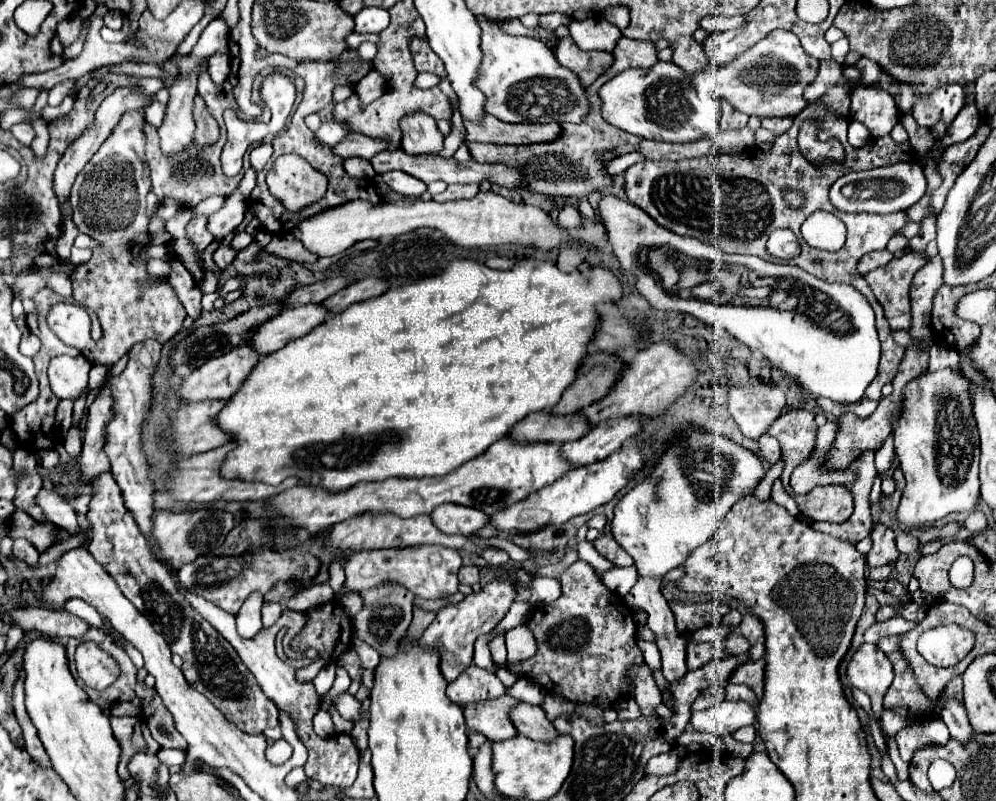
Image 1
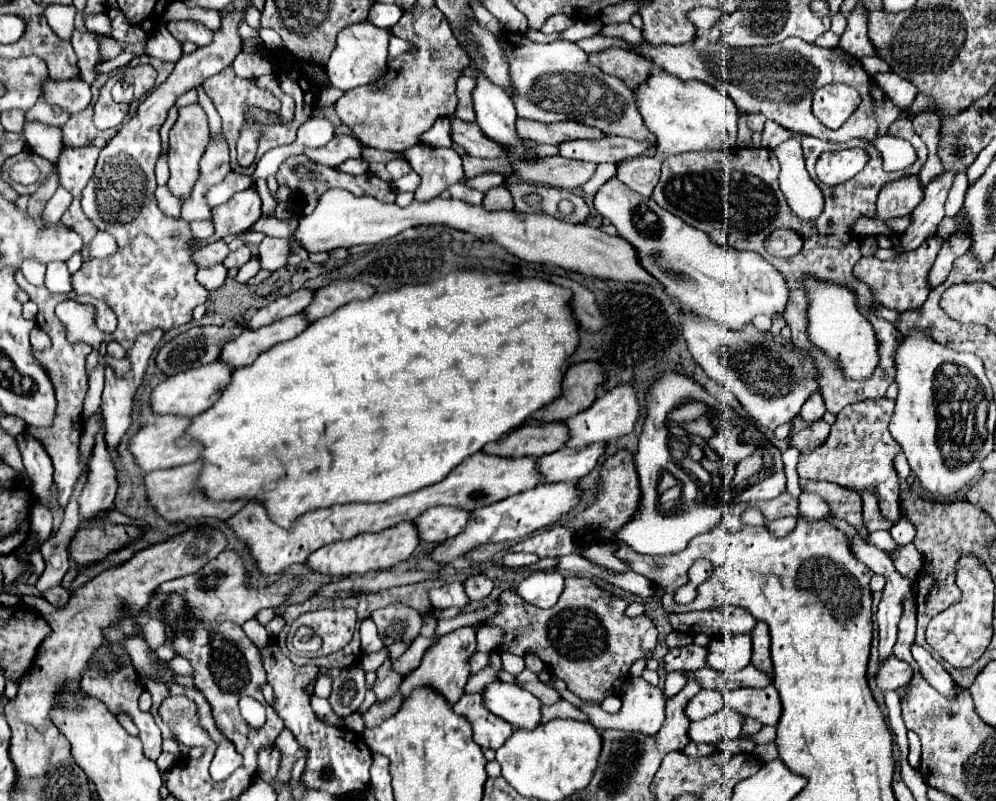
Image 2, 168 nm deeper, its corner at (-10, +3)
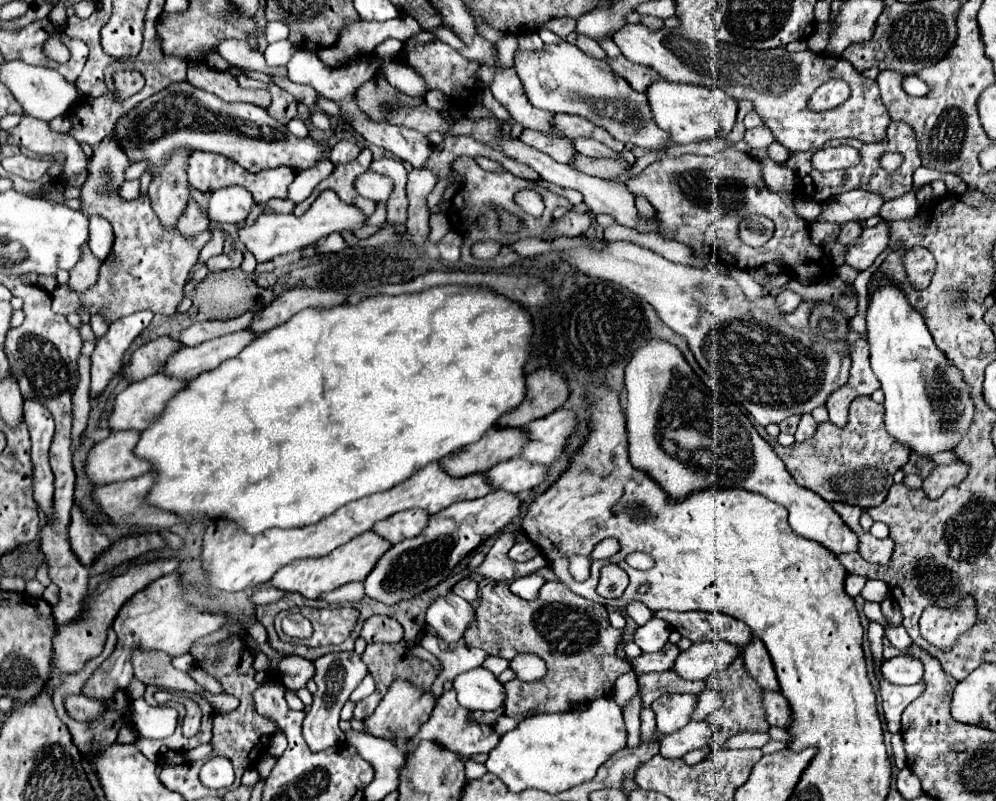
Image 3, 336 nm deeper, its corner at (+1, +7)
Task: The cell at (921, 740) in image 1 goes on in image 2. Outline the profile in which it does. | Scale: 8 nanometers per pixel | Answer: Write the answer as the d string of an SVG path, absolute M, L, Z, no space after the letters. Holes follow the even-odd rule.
M909 732L909 764L919 767L921 760L921 742L915 732Z

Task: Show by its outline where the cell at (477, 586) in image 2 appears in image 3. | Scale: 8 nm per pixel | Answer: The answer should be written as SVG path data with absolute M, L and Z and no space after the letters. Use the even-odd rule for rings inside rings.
M464 578L464 580L460 580L458 584L454 584L452 592L458 594L460 598L468 600L468 602L474 602L474 600L478 598L478 582L472 580L472 578Z

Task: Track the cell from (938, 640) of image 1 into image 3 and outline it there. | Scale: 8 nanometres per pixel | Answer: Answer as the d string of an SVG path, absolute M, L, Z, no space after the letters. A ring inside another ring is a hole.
M968 596L958 608L942 610L938 606L926 608L920 618L920 634L938 648L950 648L960 634L974 626L976 604Z

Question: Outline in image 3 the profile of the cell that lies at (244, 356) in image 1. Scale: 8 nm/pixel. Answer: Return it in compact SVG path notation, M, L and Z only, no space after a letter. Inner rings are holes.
M162 372L150 376L150 378L144 378L140 382L134 382L130 384L126 390L122 390L116 400L114 400L114 408L108 416L108 426L112 432L122 432L122 430L138 430L142 432L144 428L148 428L164 410L166 402L178 392L184 388L186 382L182 380L176 380L176 378L168 378L164 376Z

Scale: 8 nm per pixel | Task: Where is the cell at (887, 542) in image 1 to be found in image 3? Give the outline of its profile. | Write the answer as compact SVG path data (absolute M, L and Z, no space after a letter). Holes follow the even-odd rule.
M862 396L850 404L848 428L824 422L812 438L792 446L774 444L774 452L782 458L798 486L820 494L828 502L846 502L864 510L878 506L888 496L888 490L894 484L892 474L898 466L904 466L910 456L910 448L886 432L884 406Z

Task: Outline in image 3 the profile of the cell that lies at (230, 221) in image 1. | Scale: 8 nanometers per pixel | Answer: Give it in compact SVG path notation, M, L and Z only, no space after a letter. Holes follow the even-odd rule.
M228 186L212 192L210 204L208 204L208 214L216 222L230 222L230 224L240 224L248 218L254 198L246 188L240 186Z

